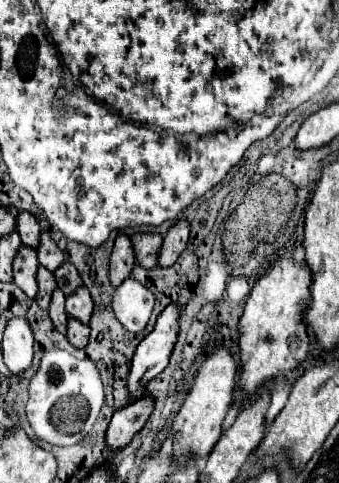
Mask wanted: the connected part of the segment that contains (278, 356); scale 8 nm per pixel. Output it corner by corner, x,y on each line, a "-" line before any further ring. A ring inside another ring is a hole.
283,256
255,282
245,312
239,320
239,356
241,356
241,386
253,394
265,380
291,372
307,356
309,338
303,320
305,306
311,300
309,286
313,272
307,262
297,262
293,256

